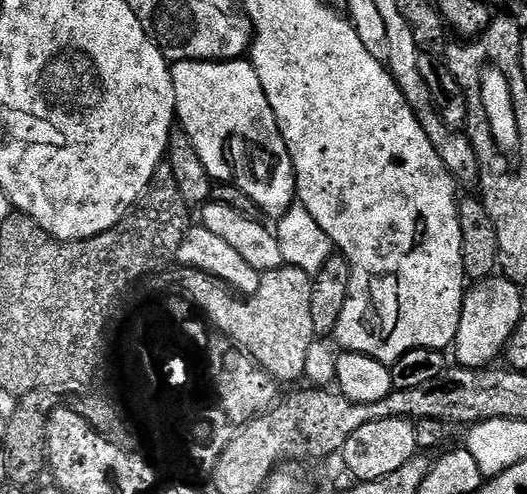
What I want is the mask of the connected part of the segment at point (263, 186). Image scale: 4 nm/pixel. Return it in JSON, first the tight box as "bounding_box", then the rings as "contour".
{"bounding_box":[170,58,296,217],"contour":[[[245,58],[228,59],[225,61],[207,61],[204,59],[179,59],[171,66],[170,76],[176,93],[176,119],[181,130],[188,133],[192,145],[196,145],[196,153],[200,153],[200,161],[204,161],[204,169],[208,169],[211,180],[222,183],[235,183],[260,210],[266,215],[281,217],[286,210],[296,202],[296,188],[294,185],[294,166],[292,157],[288,153],[288,145],[280,133],[280,125],[276,121],[276,113],[272,113],[272,105],[268,105],[268,97],[264,93],[264,85],[260,85],[260,77],[256,73],[254,64]]]}

